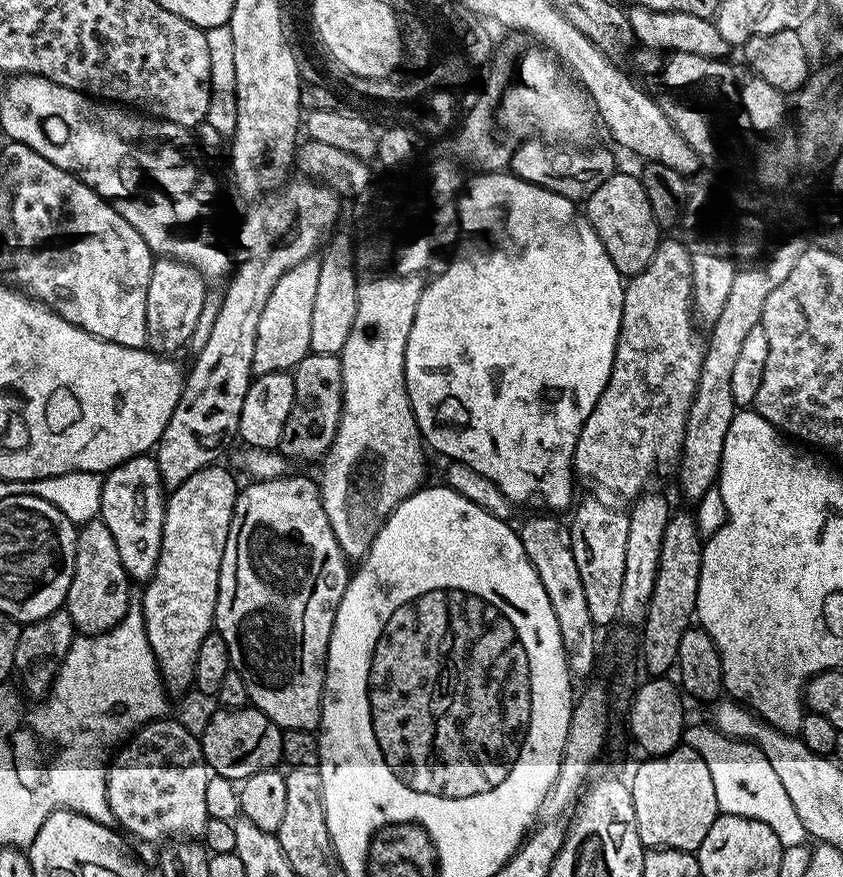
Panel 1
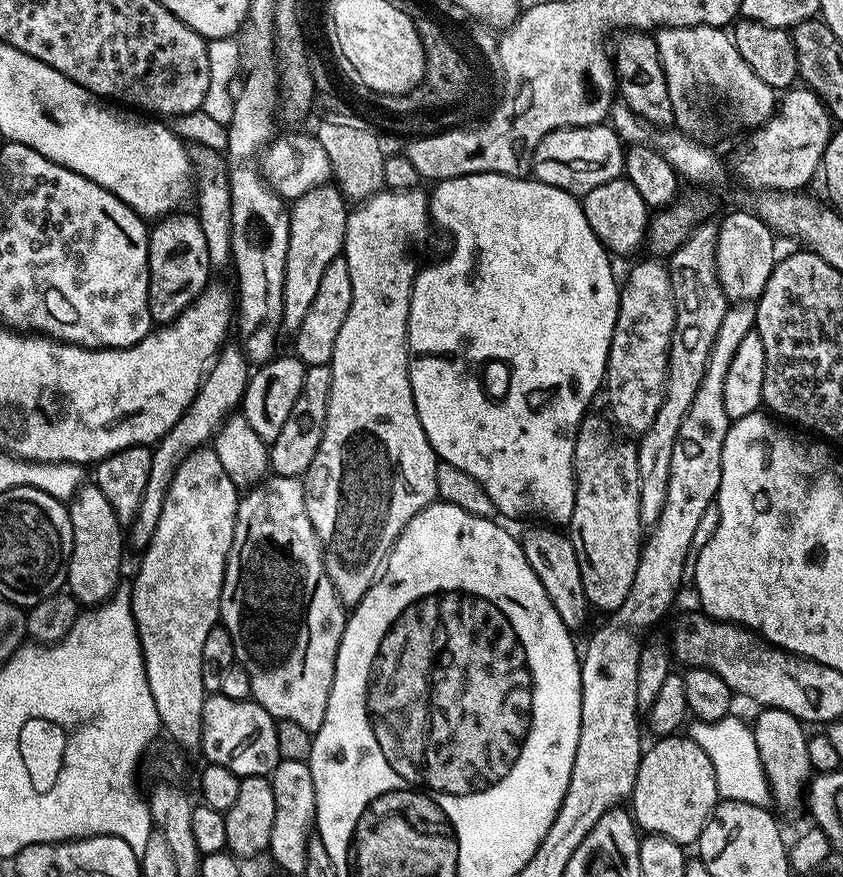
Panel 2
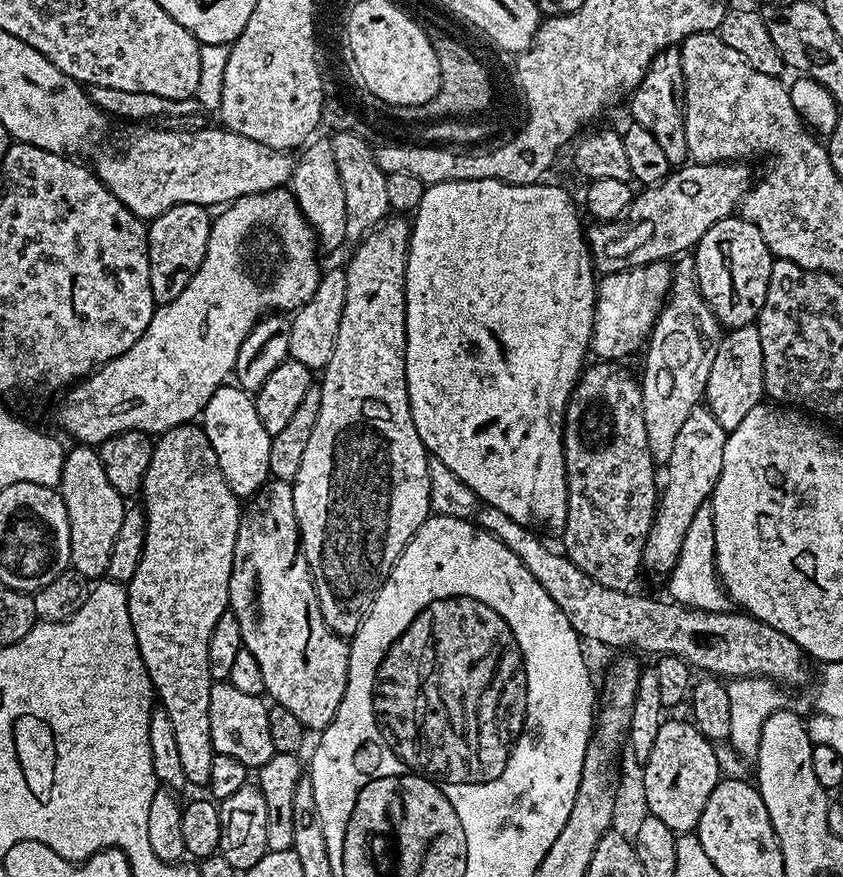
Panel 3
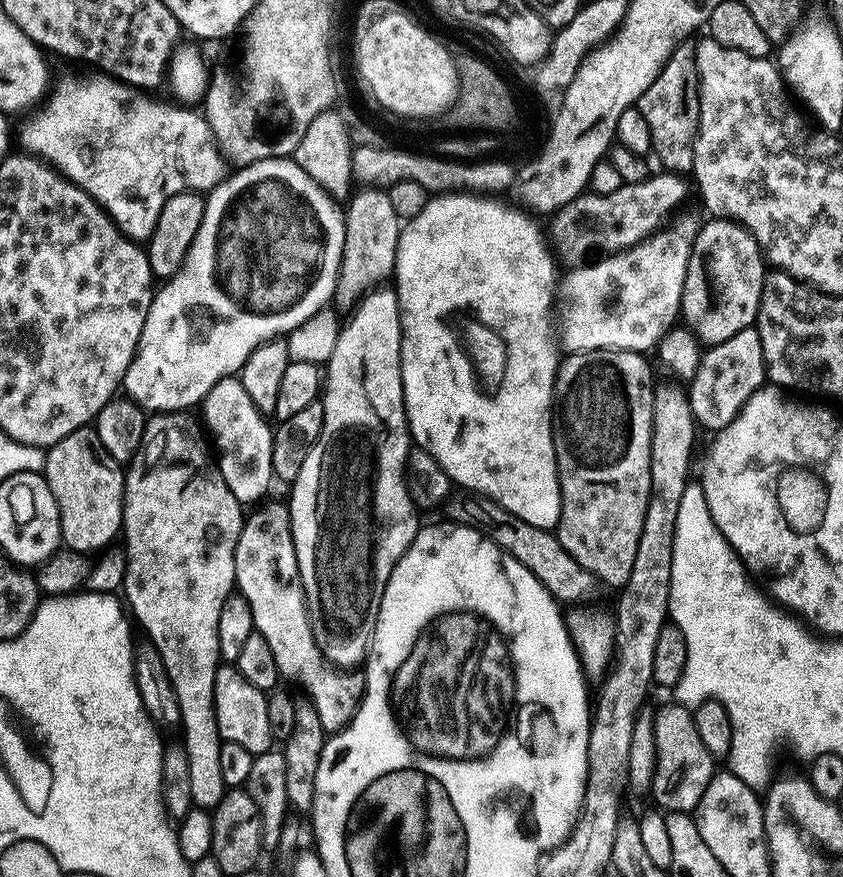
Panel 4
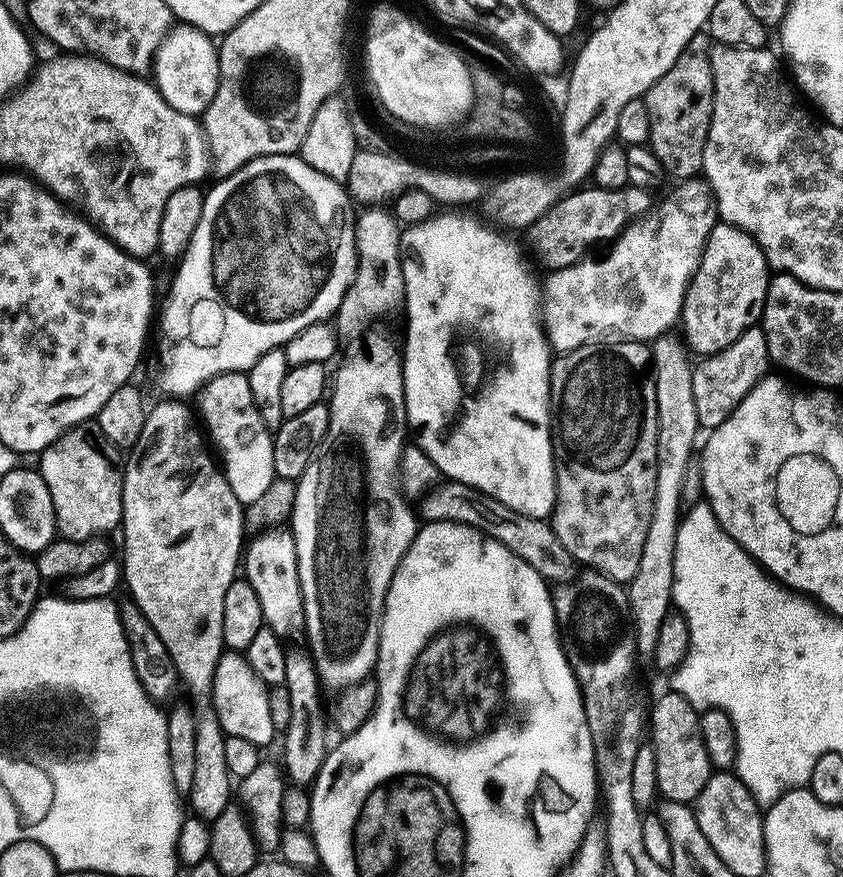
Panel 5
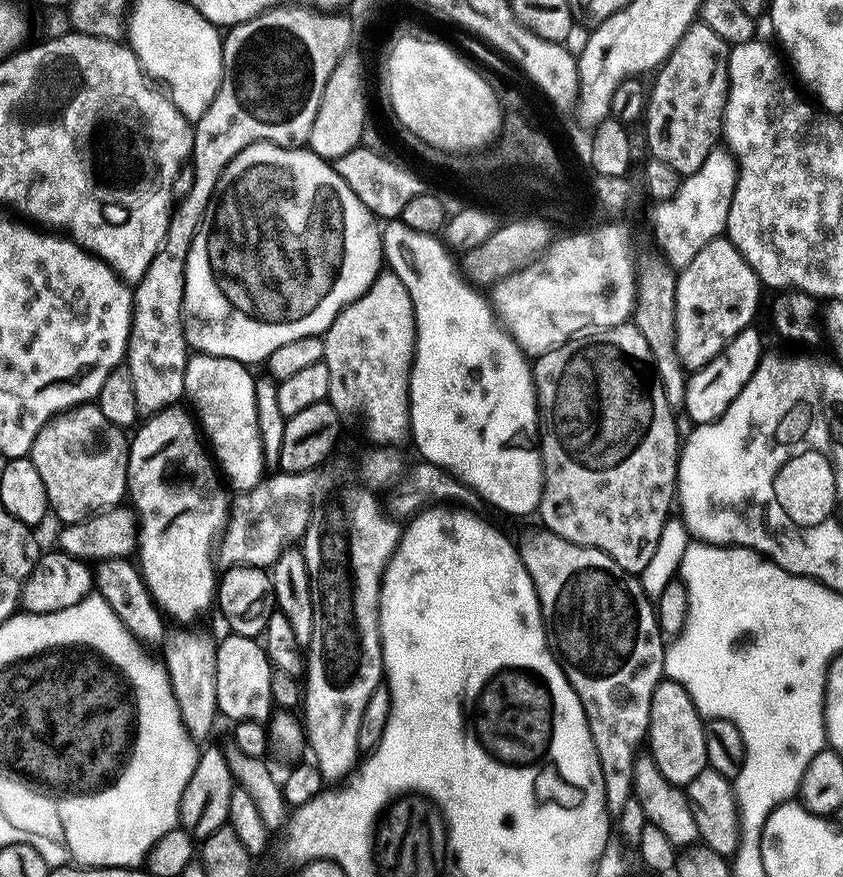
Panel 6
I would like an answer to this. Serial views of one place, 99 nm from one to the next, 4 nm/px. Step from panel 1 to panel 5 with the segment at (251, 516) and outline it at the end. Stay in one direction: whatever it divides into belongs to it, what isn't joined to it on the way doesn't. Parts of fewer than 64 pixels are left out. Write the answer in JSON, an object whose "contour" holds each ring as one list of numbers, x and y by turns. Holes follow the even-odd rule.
{"contour":[[286,530,263,533,253,540,256,541,252,545,249,543,243,553,242,572,248,584,254,586,258,594,265,625,269,628,283,630,291,626,292,619,295,616,297,619,302,608,300,575,296,569,296,543,291,533]]}

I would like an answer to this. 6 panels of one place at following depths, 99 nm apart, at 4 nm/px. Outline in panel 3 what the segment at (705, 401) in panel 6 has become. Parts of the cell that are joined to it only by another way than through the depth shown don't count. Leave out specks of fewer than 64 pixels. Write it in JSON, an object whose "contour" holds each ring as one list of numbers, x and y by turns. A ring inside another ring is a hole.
{"contour":[[755,324,733,328,721,339,714,354,714,366,710,366,710,378,706,382,704,400,710,414,722,426,725,433,733,432,754,410,756,405,765,399,764,367,762,366,762,342,758,338]]}

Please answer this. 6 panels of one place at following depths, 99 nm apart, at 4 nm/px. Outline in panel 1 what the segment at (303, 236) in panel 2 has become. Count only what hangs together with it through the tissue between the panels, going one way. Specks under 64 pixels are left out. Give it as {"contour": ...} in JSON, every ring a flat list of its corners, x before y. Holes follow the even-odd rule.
{"contour":[[319,259,302,260,286,274,282,274,274,290,270,290,270,298,266,298,262,318,258,318,258,339,254,341,252,359,253,377,295,369,296,364,312,352,310,317,314,311,314,294,318,291,319,269]]}

